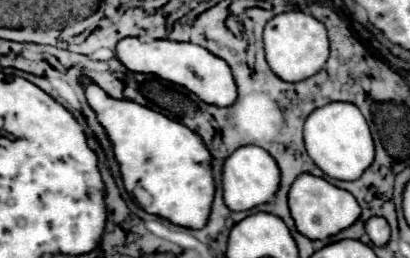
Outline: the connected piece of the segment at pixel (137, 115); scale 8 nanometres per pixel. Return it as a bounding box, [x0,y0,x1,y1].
[86,84,214,228]

